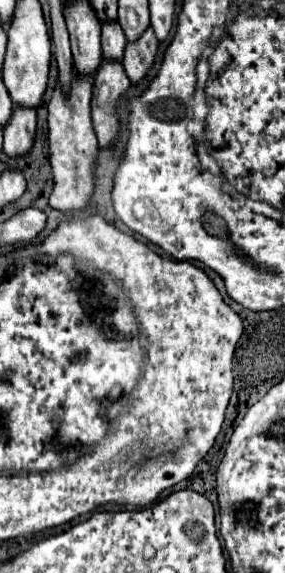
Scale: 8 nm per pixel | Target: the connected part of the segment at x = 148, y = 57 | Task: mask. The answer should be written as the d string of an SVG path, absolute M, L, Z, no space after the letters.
M147 27L147 31L143 31L135 43L127 43L123 53L123 67L131 83L139 83L147 75L157 53L157 45L159 41L155 39L153 27Z

